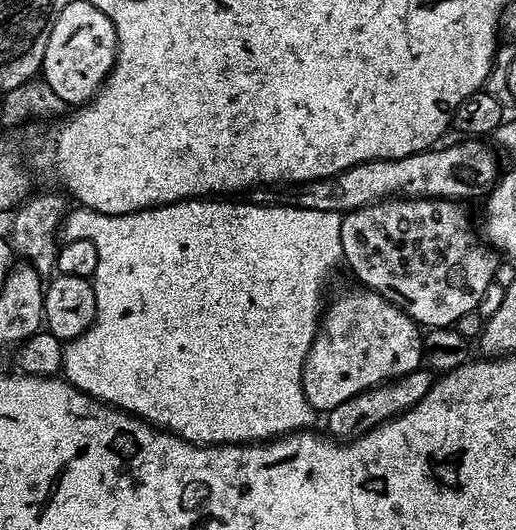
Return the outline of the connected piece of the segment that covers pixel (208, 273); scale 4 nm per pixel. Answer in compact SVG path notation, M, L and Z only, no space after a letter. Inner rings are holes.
M215 197L180 199L178 203L166 203L163 207L148 207L145 211L134 211L128 215L106 215L105 213L97 213L96 211L90 211L87 207L80 206L68 210L66 217L63 218L62 234L67 237L93 237L97 245L97 269L93 276L97 313L95 314L93 325L89 325L89 329L85 329L85 333L81 333L81 337L66 340L63 348L63 370L61 375L68 383L72 383L78 391L92 395L94 399L99 399L102 403L109 403L112 407L119 408L120 411L127 411L131 415L142 419L143 422L151 424L152 427L166 429L172 435L181 437L190 443L214 445L217 443L258 443L269 439L278 439L280 435L289 435L292 431L302 431L312 426L311 418L313 418L313 412L309 401L305 397L305 389L303 388L303 366L305 365L305 357L315 340L315 335L319 331L321 322L321 306L319 307L319 302L323 299L323 290L327 287L327 278L330 277L331 270L338 263L342 264L344 262L343 250L341 249L341 221L343 220L343 215L337 211L301 209L300 207L252 203L250 201L244 201L244 203L219 202L223 201Z

